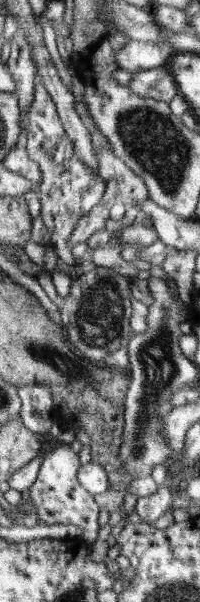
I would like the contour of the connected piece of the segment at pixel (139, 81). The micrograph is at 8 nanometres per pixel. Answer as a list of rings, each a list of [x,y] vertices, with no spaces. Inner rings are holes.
[[[164,66],[134,73],[127,86],[139,97],[162,102],[170,102],[178,94],[174,77],[169,67]]]

